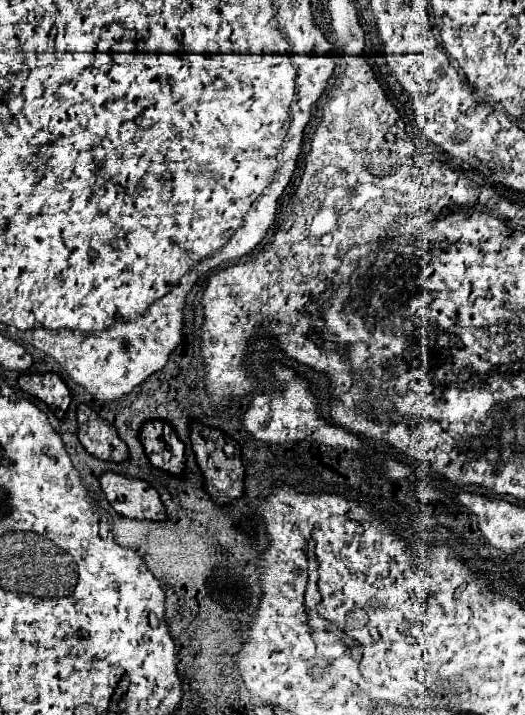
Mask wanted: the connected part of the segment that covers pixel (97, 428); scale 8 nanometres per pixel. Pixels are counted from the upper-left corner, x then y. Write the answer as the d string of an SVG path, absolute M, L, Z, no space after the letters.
M82 404L76 410L78 420L78 440L80 444L96 458L122 462L128 458L126 444L118 438L116 428L108 420L100 420L100 416Z

